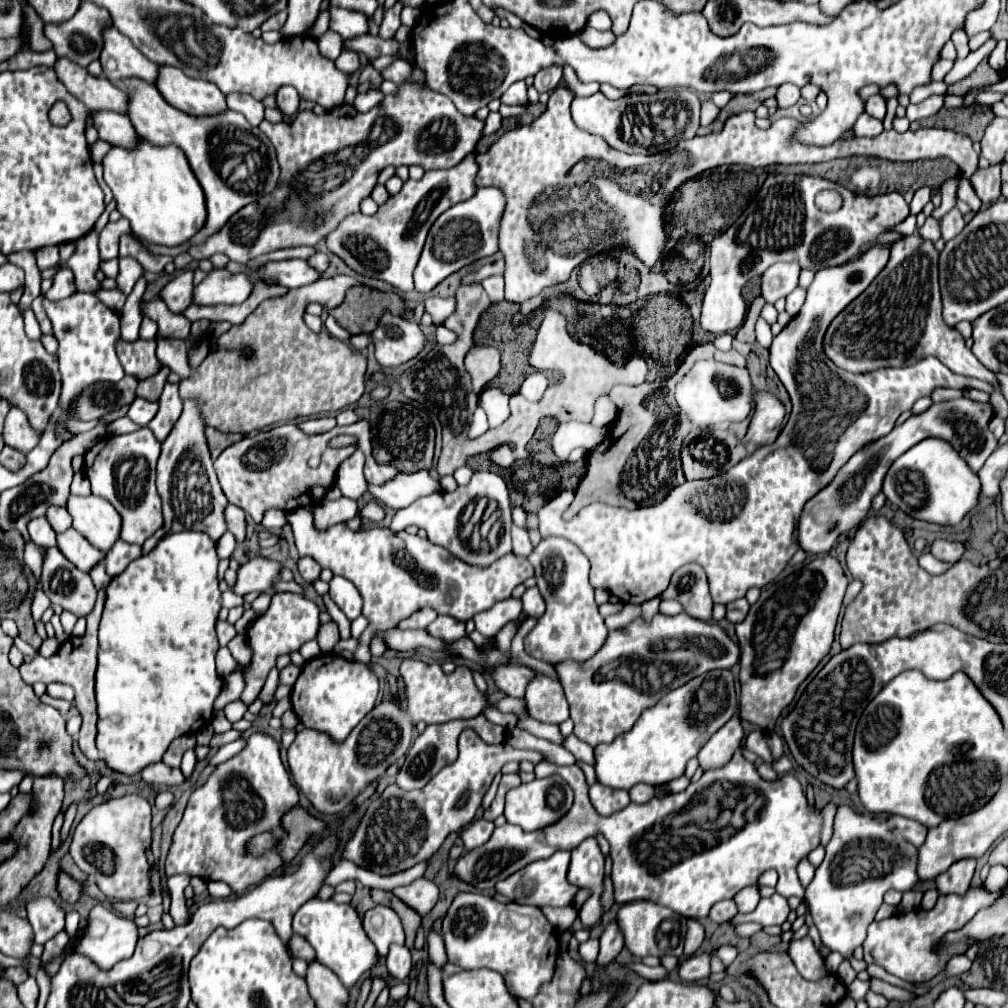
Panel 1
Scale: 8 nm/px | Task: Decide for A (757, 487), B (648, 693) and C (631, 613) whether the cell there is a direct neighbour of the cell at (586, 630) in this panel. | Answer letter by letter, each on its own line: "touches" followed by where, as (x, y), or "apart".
A: touches (585, 556)
B: touches (589, 657)
C: touches (606, 624)

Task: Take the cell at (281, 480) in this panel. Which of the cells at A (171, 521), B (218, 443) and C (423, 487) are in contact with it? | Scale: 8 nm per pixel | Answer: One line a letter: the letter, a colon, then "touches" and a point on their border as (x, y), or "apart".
A: touches (219, 482)
B: touches (228, 446)
C: touches (384, 482)

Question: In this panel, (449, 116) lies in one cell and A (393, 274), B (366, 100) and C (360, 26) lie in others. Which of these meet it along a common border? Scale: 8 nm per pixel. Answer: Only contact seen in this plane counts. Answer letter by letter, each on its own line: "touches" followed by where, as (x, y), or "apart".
A: touches (452, 166)
B: touches (369, 109)
C: apart

